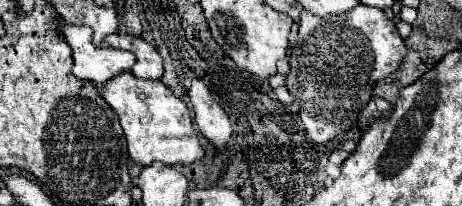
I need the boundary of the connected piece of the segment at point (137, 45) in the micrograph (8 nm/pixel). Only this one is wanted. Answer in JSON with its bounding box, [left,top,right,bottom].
[105,34,163,80]

